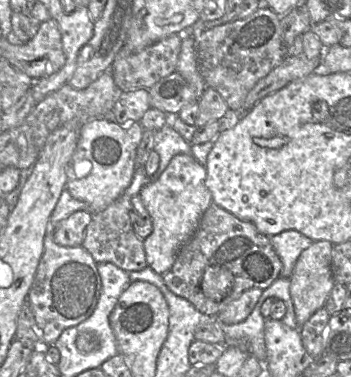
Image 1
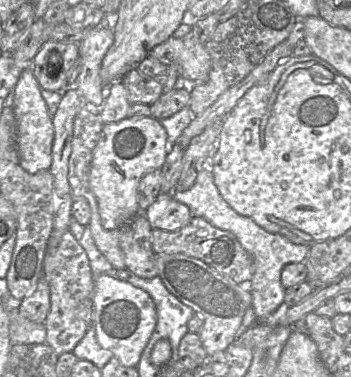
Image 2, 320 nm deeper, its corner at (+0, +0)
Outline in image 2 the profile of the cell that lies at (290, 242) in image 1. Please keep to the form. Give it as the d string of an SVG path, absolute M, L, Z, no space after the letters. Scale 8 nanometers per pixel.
M202 168L193 186L183 192L174 191L171 197L186 205L192 217L202 217L213 226L233 233L244 249L252 256L254 262L254 273L252 279L247 283L247 288L252 295L252 307L258 321L265 321L283 302L285 288L281 284L281 272L289 263L300 263L307 260L309 247L295 244L284 236L270 233L251 218L242 216L233 210L222 198L213 181L212 171Z

